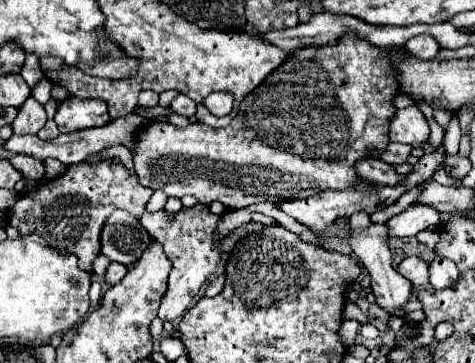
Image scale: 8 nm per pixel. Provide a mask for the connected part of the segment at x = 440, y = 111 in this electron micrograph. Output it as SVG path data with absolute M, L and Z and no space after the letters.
M437 107L437 109L433 109L433 119L441 125L441 129L445 131L447 127L449 127L449 123L451 123L451 119L453 119L453 113L449 111L449 109L445 109L445 107Z

